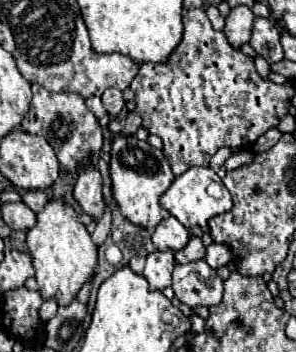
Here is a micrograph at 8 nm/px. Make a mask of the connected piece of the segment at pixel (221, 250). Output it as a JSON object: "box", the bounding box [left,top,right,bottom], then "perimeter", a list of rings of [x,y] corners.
{"box":[204,244,232,268],"perimeter":[[[210,244],[208,250],[206,250],[206,258],[204,258],[212,268],[220,268],[220,266],[226,266],[230,264],[232,260],[232,254],[226,246],[222,244]]]}

